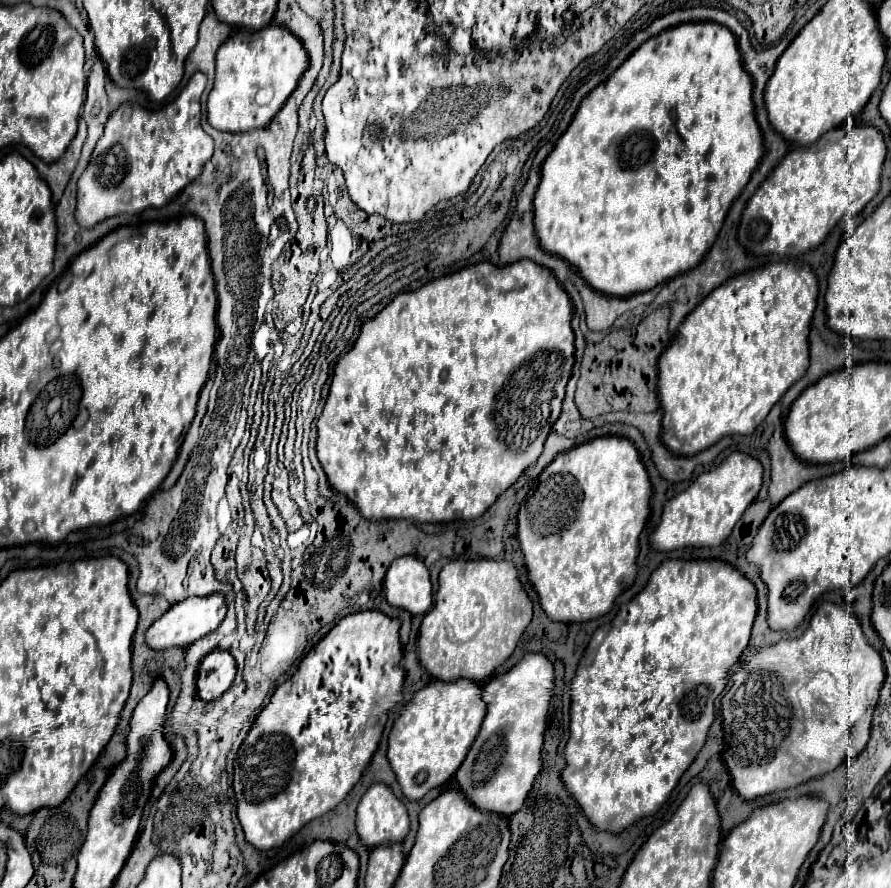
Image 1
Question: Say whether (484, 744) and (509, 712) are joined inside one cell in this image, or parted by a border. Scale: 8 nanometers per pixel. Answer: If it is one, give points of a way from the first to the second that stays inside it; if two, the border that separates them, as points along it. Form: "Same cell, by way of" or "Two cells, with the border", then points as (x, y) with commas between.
Same cell, by way of (502, 733)

